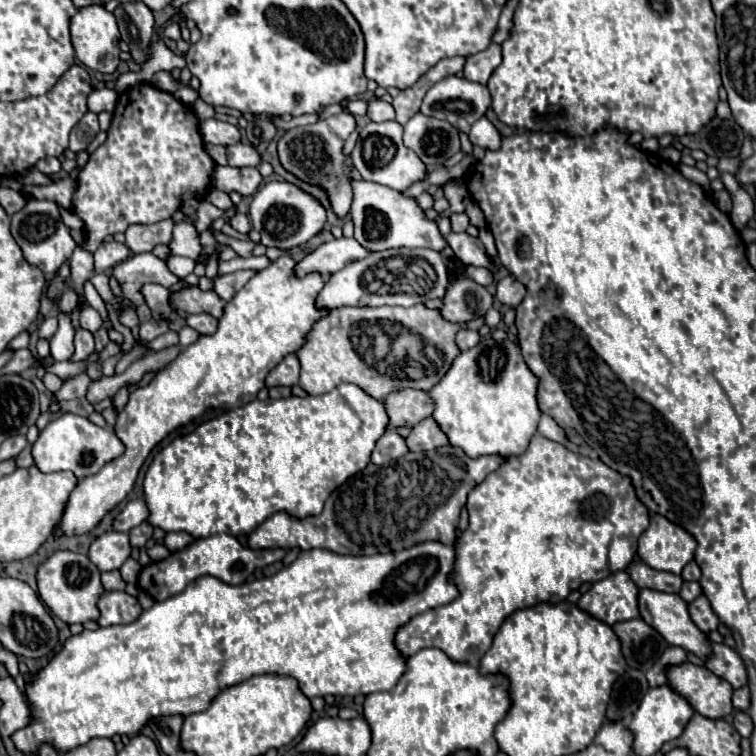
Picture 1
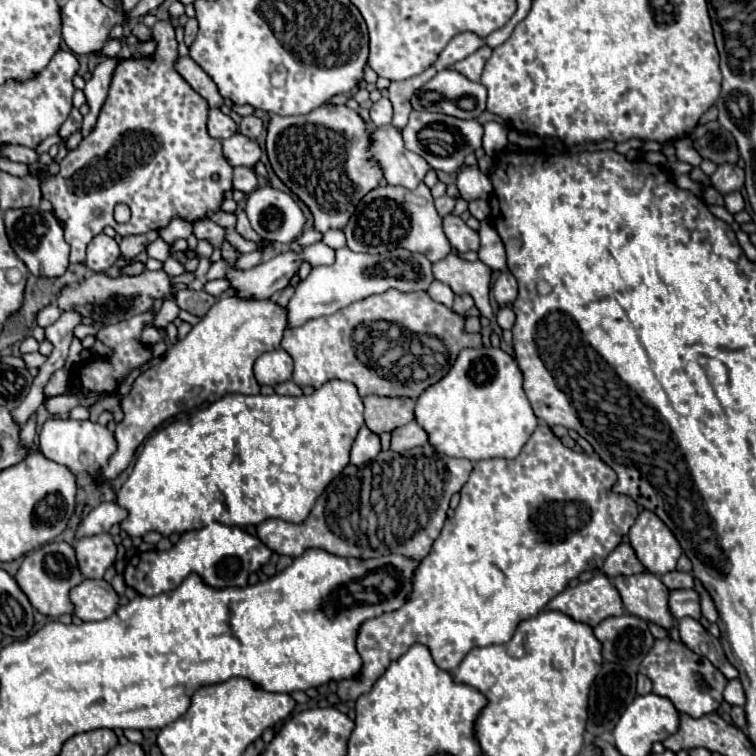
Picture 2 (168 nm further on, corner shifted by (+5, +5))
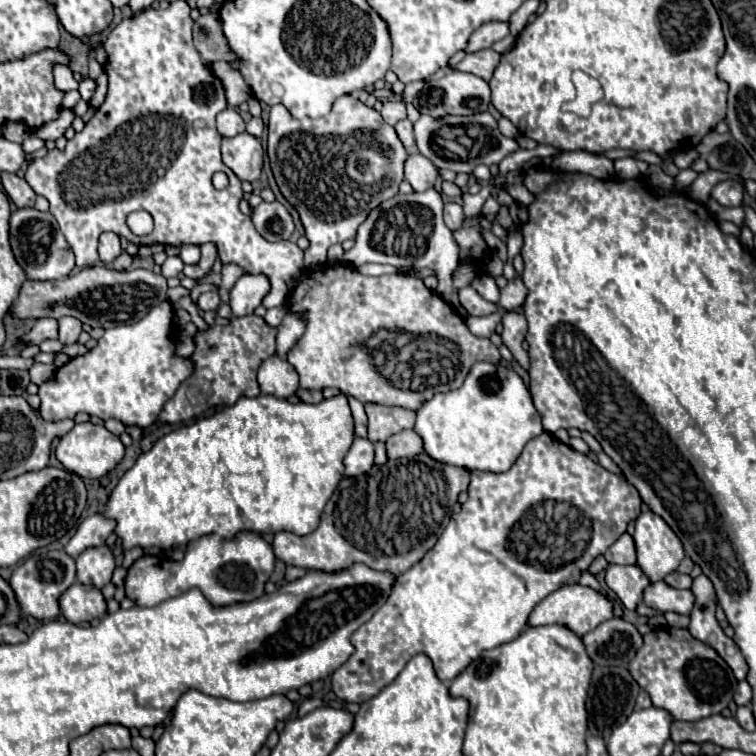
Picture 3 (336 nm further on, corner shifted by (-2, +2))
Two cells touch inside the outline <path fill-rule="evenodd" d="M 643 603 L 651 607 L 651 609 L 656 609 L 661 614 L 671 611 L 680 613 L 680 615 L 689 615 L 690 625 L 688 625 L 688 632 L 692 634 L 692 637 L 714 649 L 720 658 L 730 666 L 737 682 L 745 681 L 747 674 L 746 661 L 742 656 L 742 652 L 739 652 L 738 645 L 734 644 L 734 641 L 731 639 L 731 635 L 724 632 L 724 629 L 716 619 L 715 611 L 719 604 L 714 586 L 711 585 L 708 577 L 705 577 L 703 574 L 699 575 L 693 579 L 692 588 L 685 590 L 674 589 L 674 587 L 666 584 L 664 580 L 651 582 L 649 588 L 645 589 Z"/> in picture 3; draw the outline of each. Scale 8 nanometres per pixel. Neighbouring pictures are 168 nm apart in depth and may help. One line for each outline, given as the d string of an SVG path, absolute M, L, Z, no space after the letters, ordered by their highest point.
M703 574L699 575L693 579L691 591L695 595L695 602L690 612L688 632L718 653L732 669L737 682L745 681L746 661L742 652L739 652L738 645L731 639L731 635L724 632L716 619L715 611L719 604L710 579Z
M664 580L651 582L645 589L643 603L661 614L674 612L680 615L689 615L694 607L695 595L691 589L674 589Z

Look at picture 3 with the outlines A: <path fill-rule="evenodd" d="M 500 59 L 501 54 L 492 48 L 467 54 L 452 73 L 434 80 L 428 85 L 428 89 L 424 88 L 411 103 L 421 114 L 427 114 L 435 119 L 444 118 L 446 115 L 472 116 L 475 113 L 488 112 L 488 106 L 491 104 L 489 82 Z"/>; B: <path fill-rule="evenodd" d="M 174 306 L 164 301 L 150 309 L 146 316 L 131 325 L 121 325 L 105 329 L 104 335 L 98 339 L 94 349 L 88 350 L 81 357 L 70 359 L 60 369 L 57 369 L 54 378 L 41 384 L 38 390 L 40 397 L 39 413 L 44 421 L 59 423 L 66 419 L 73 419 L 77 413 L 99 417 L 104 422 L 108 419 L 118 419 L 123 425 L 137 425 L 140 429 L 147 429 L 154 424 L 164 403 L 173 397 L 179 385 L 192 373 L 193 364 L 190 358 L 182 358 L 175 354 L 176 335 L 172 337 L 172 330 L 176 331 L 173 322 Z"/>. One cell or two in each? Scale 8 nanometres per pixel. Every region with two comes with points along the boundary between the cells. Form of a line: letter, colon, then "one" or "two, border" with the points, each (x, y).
A: two, border (455, 69), (471, 72), (488, 82)
B: one

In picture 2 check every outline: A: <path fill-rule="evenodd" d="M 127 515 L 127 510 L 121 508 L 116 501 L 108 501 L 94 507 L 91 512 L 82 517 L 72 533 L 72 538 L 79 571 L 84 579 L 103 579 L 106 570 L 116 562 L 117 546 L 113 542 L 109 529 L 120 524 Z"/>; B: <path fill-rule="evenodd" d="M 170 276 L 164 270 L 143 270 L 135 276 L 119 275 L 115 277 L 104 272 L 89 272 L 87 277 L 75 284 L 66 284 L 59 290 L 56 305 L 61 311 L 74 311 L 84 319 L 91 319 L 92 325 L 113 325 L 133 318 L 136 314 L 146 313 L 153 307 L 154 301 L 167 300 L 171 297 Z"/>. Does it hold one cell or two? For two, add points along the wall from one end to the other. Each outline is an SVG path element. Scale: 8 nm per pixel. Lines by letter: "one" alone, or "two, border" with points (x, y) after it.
A: two, border (108, 531), (86, 535), (73, 540)
B: one

